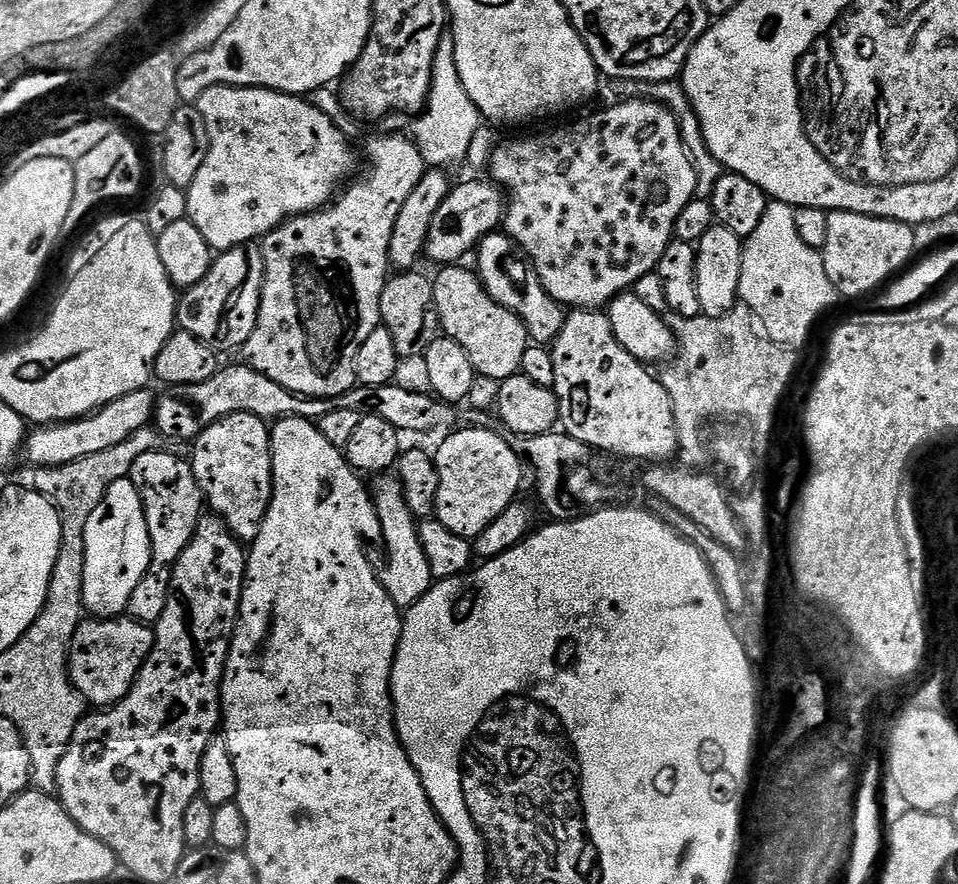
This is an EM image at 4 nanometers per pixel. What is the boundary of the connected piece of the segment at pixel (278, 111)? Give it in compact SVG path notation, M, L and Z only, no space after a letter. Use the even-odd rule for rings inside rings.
M219 84L213 88L207 88L194 102L194 107L202 114L202 122L208 131L208 153L198 174L194 174L194 182L186 190L188 194L187 219L191 220L194 226L198 226L198 234L202 234L209 248L217 253L229 252L231 248L236 248L239 244L259 241L293 216L304 216L308 212L320 211L337 195L341 185L353 175L351 174L352 148L348 145L347 138L336 129L335 122L322 109L315 108L306 101L307 99L290 96L286 92L273 92L271 88L235 88L229 84Z

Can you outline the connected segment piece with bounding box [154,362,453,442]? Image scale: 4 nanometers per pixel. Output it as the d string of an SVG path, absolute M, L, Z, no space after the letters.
M247 363L232 364L229 368L221 367L206 382L197 384L177 384L169 387L168 392L156 402L154 428L157 428L168 440L195 441L211 424L226 418L230 414L250 414L265 422L283 420L285 416L300 416L304 420L318 422L326 414L341 408L354 410L359 416L377 416L390 422L401 433L432 432L452 420L453 409L447 403L423 396L420 392L411 392L408 388L399 388L399 383L384 384L380 388L357 386L346 394L333 400L314 400L307 396L295 396L286 386L270 382L266 374L249 368Z

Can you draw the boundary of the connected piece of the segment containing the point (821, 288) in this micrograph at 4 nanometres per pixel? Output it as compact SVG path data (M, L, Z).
M769 205L759 213L754 234L743 241L739 299L748 305L763 335L781 346L793 346L811 334L816 319L838 300L838 293L826 274L823 255L798 238L793 205Z

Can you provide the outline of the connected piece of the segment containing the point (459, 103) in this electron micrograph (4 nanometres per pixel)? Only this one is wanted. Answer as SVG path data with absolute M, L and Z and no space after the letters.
M442 46L437 50L432 67L432 88L428 91L428 102L424 111L415 117L410 139L418 146L425 165L432 170L452 170L468 156L476 135L480 132L482 117L478 106L470 102L470 94L458 78L458 66L454 62L451 47Z

